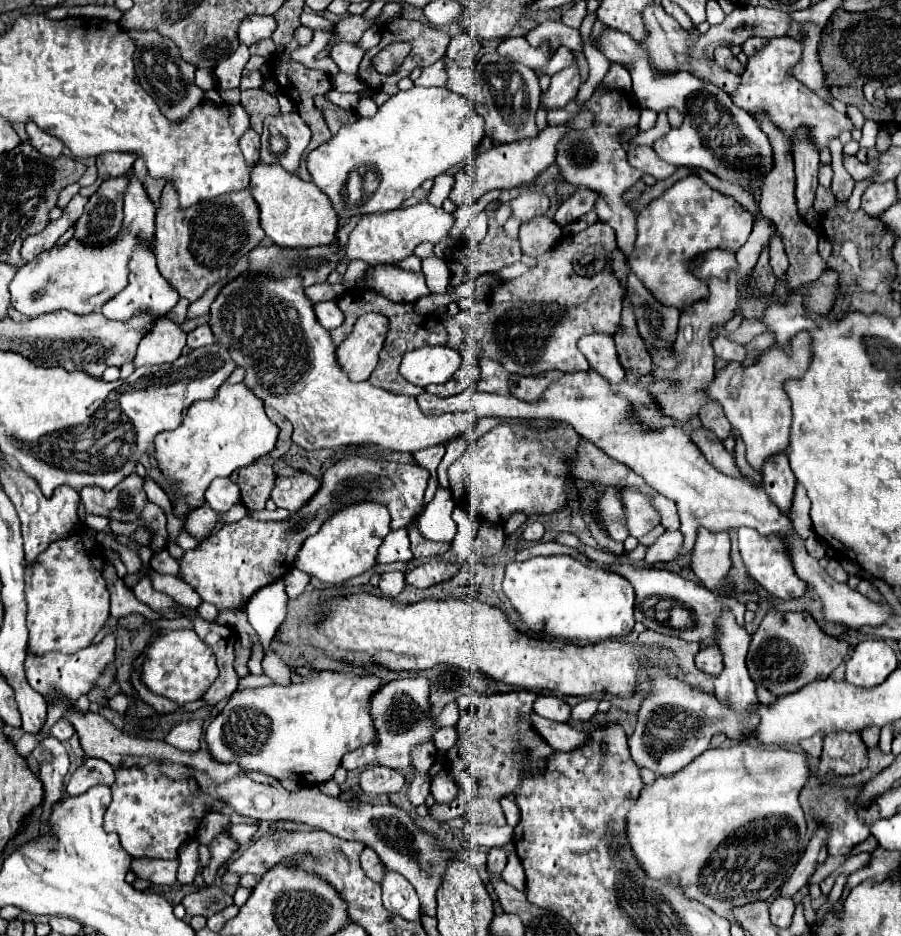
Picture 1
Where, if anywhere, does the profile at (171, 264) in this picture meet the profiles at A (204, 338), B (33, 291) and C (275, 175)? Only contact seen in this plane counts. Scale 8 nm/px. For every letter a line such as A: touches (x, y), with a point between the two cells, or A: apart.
A: apart
B: touches (155, 228)
C: touches (259, 213)

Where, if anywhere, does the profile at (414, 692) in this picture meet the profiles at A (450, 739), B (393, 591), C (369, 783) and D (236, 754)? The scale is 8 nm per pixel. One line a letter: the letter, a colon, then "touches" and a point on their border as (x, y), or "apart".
A: touches (434, 734)
B: apart
C: touches (379, 765)
D: touches (373, 724)

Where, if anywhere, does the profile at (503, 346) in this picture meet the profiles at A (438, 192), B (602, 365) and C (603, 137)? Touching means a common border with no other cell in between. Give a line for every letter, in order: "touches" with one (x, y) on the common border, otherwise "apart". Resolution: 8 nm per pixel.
A: apart
B: touches (585, 335)
C: touches (612, 229)

